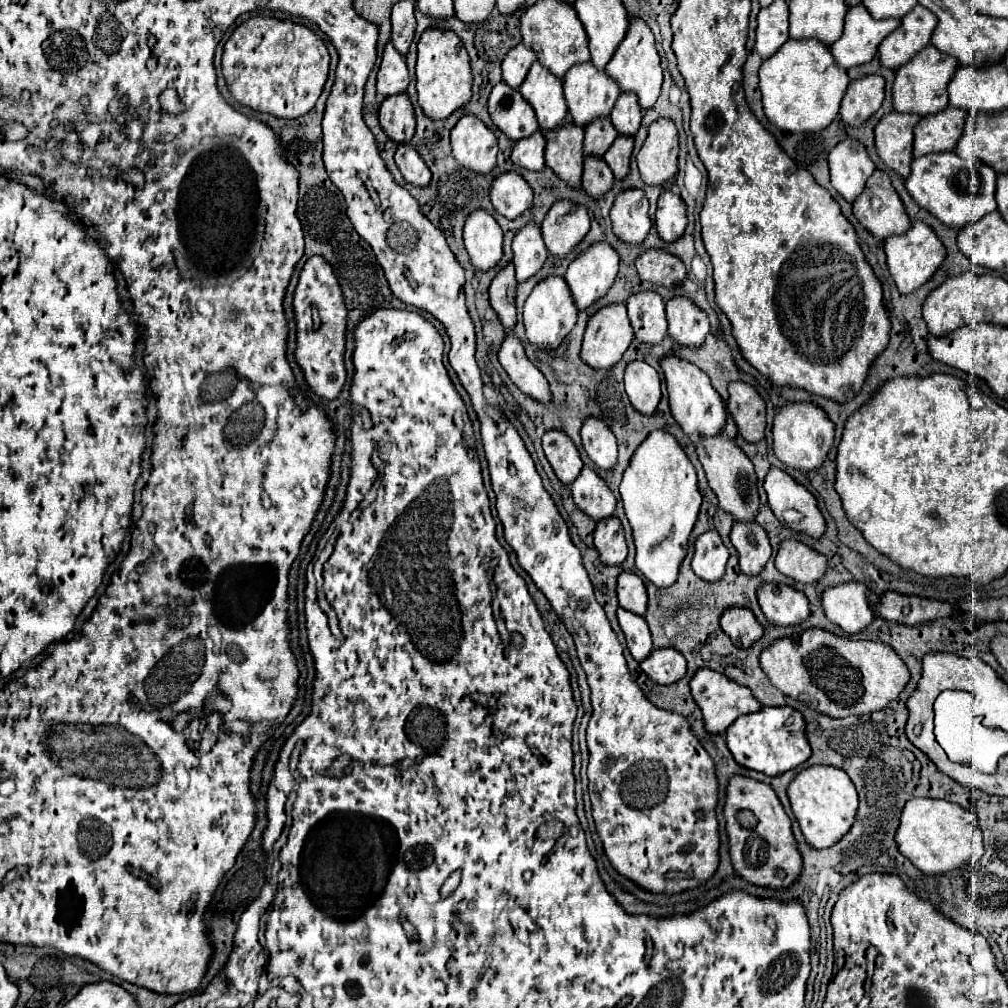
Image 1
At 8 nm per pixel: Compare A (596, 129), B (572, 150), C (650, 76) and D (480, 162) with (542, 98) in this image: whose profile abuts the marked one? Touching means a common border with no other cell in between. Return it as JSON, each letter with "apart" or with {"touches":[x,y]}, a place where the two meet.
{"A":"apart","B":{"touches":[552,129]},"C":"apart","D":"apart"}

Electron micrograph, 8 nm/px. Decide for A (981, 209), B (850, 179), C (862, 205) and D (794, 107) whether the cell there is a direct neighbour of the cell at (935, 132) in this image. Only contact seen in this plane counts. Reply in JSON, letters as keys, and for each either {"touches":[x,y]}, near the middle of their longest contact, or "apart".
{"A":{"touches":[934,153]},"B":"apart","C":"apart","D":"apart"}

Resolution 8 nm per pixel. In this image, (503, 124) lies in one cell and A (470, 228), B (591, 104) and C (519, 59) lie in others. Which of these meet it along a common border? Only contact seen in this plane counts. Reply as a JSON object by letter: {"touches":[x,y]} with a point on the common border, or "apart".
{"A":"apart","B":"apart","C":{"touches":[508,85]}}

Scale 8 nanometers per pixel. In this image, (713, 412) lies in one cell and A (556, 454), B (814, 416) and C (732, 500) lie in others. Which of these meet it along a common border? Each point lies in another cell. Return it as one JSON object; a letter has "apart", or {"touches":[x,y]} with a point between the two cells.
{"A":"apart","B":"apart","C":{"touches":[709,436]}}

